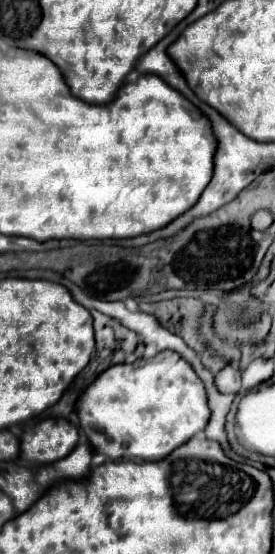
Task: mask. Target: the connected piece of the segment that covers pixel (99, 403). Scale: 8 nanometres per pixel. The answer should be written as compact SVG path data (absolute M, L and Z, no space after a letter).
M162 351L152 359L106 369L84 391L76 407L92 449L112 459L164 459L202 431L210 415L204 383L192 371L192 365L174 351Z

